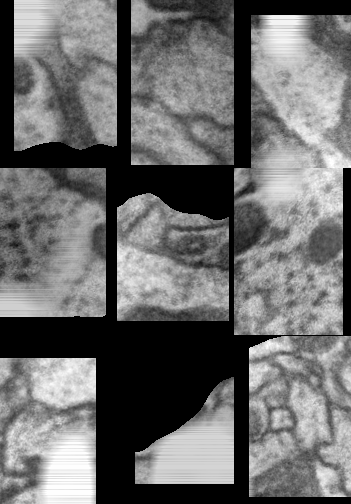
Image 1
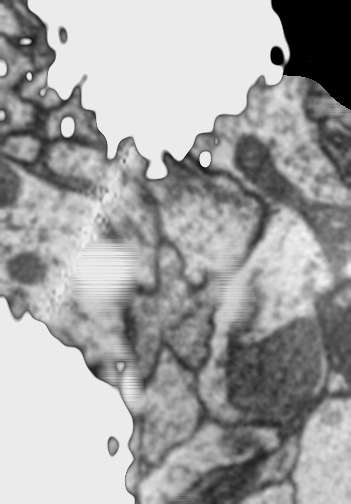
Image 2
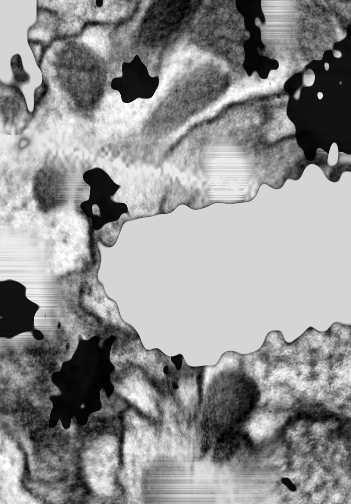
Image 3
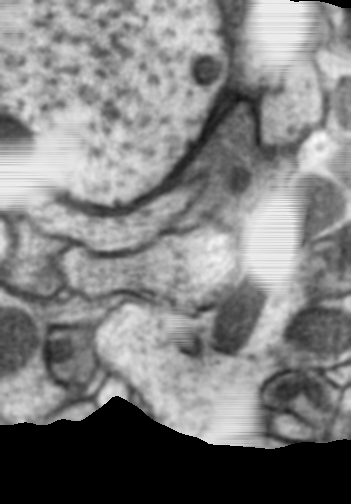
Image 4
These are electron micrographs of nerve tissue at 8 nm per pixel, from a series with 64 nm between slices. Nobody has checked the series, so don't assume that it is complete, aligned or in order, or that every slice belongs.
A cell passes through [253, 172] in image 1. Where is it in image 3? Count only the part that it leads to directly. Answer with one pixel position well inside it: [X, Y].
[187, 393]

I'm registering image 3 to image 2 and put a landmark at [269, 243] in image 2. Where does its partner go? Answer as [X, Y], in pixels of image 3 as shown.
[130, 133]

